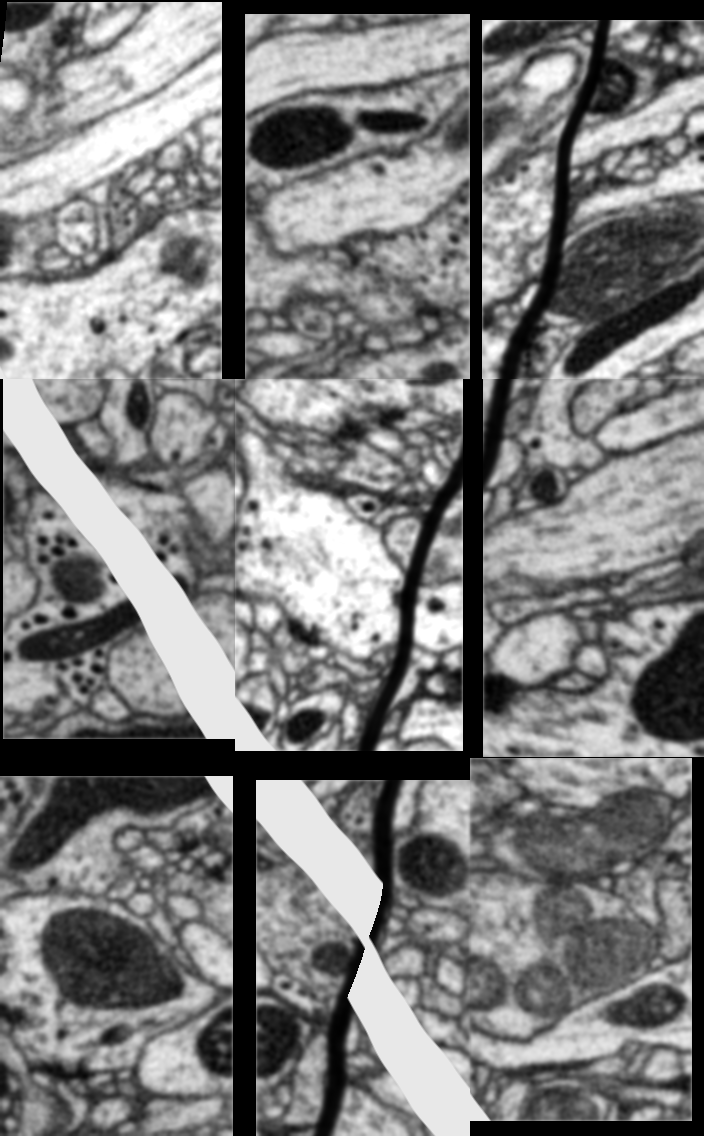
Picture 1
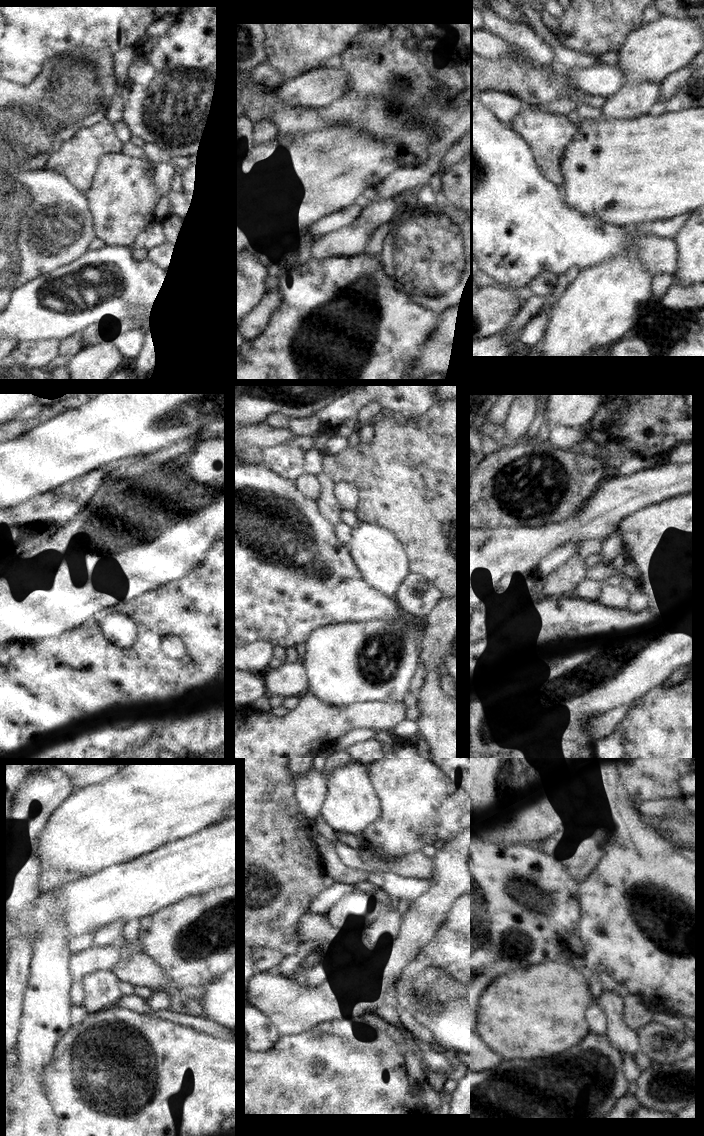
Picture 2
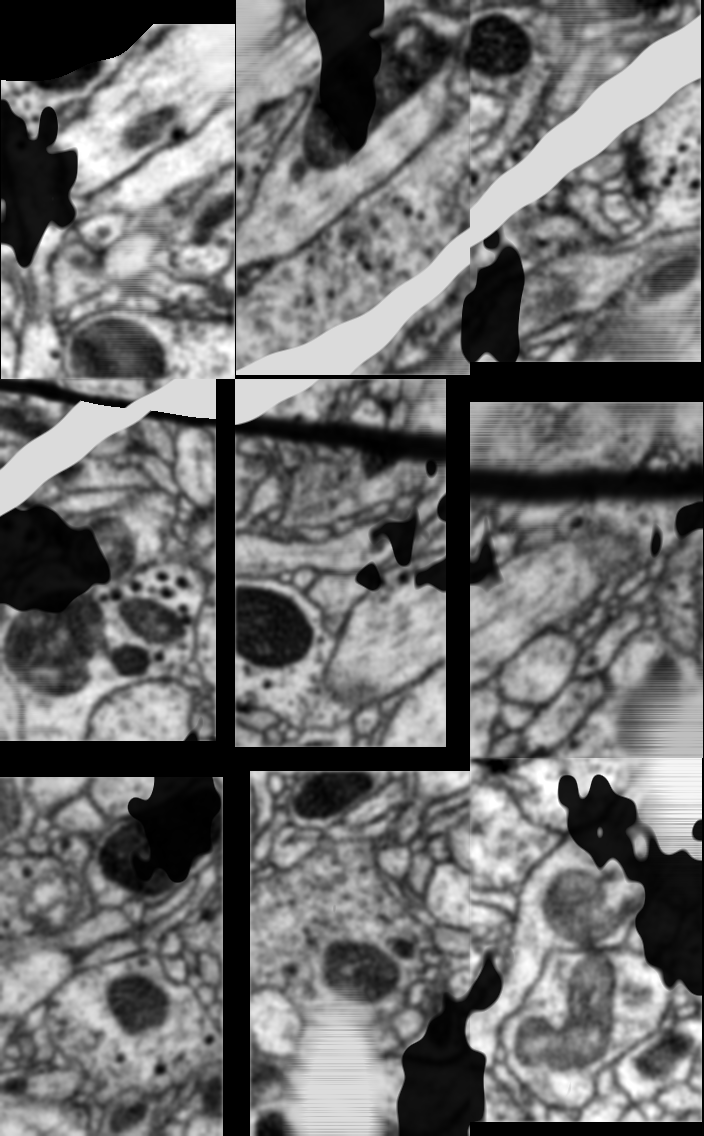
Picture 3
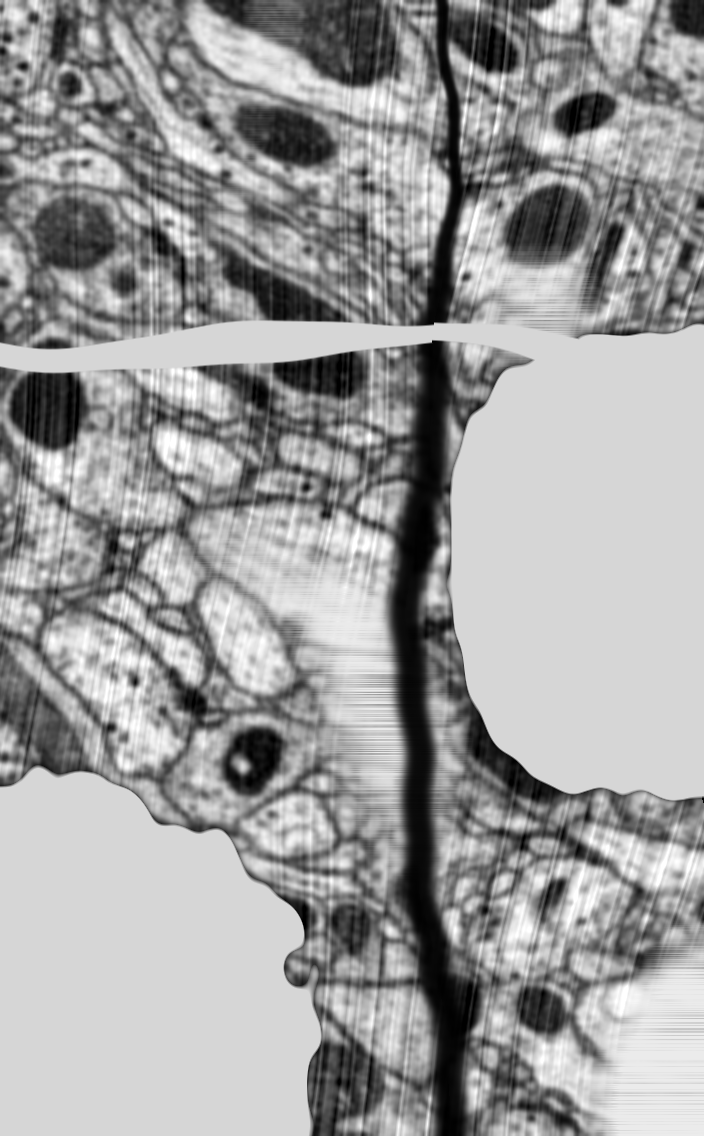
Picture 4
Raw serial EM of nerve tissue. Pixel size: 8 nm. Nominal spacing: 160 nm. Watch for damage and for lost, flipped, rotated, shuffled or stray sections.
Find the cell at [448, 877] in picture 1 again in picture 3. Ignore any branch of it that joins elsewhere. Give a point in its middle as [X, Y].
[482, 823]

